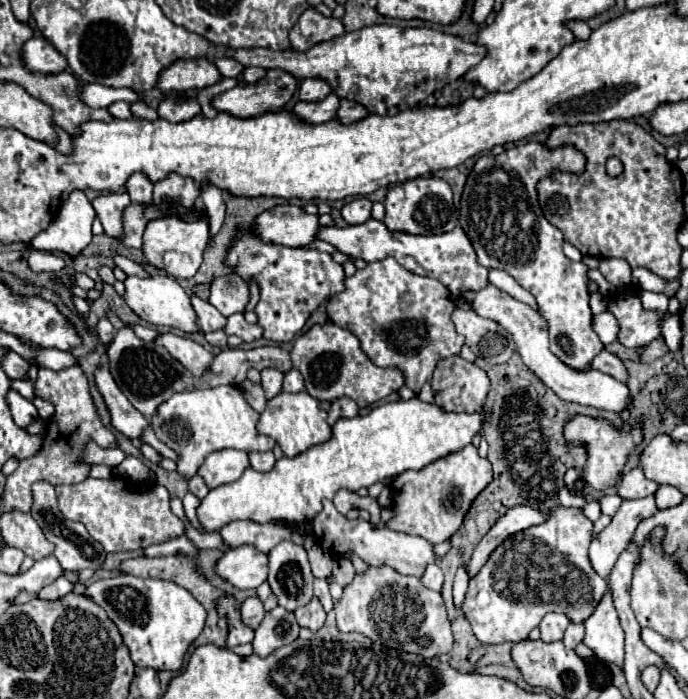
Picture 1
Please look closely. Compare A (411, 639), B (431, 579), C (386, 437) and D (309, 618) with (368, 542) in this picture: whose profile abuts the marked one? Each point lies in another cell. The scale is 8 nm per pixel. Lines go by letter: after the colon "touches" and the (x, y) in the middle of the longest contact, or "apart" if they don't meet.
A: touches (395, 570)
B: touches (425, 568)
C: touches (321, 507)
D: apart

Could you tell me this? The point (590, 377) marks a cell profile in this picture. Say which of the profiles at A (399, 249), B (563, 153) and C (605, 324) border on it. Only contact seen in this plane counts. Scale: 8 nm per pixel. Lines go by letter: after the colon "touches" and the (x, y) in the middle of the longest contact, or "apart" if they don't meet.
A: touches (478, 291)
B: touches (550, 349)
C: apart

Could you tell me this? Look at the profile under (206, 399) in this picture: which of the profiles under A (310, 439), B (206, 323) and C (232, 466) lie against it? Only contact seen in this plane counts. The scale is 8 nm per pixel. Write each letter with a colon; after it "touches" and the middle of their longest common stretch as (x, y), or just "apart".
A: touches (264, 433)
B: apart
C: touches (221, 450)

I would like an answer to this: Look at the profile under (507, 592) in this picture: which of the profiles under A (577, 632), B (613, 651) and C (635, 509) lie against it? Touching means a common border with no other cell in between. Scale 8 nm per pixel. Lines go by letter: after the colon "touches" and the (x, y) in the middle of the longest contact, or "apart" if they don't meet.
A: touches (576, 622)
B: touches (596, 606)
C: touches (590, 561)

